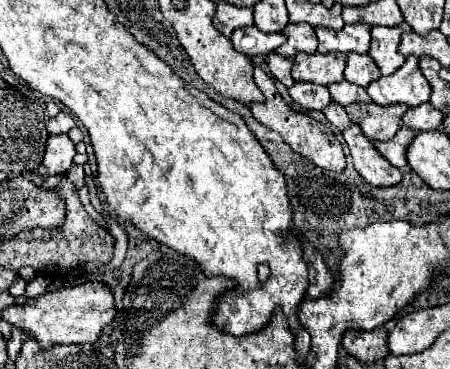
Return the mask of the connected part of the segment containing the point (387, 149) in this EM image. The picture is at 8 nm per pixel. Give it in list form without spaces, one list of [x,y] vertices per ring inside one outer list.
[[[407,126],[399,128],[399,132],[387,140],[387,142],[375,142],[375,148],[397,168],[405,168],[407,166],[407,158],[405,158],[405,152],[407,152],[407,146],[409,142],[415,138],[415,132],[409,130]]]

